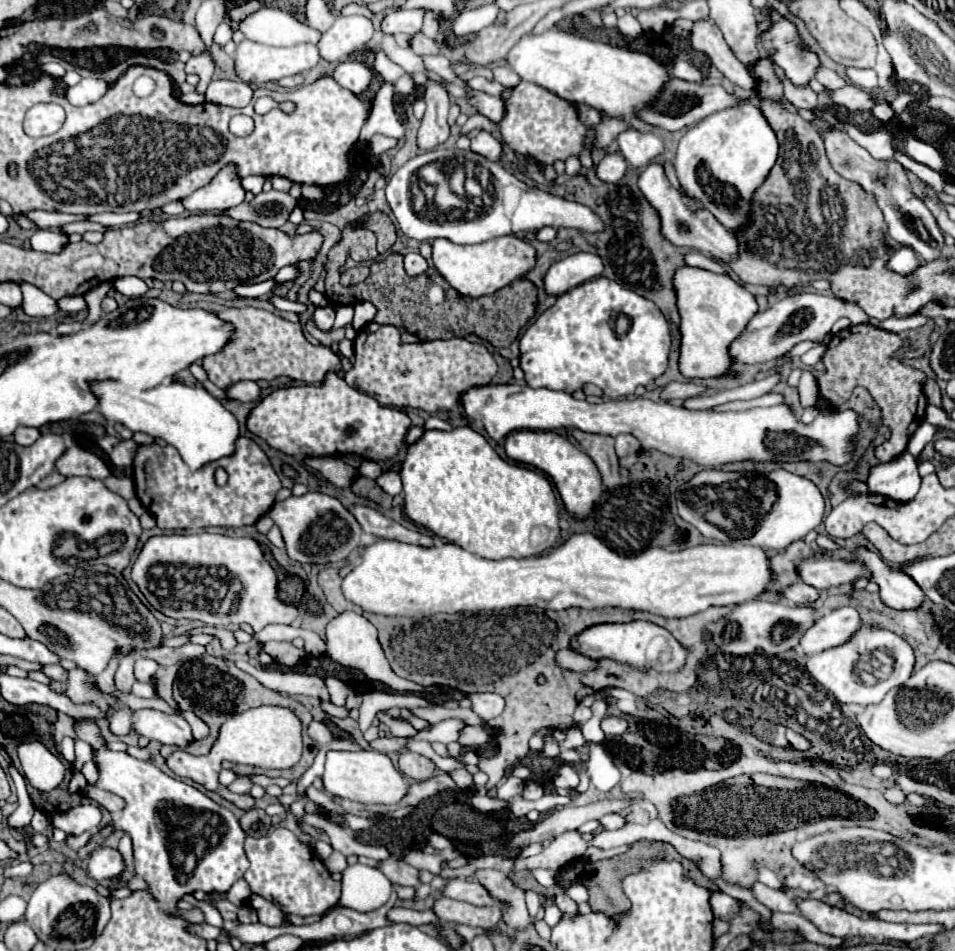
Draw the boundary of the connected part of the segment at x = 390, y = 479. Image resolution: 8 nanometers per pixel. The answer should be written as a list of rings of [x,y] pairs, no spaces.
[[[386,471],[379,476],[375,482],[387,494],[391,496],[398,495],[402,492],[402,482],[398,473],[393,471]]]

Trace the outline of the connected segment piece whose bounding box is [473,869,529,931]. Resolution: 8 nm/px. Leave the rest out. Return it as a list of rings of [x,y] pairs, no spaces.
[[[477,869],[475,879],[489,891],[491,897],[497,897],[503,905],[503,921],[509,929],[523,931],[529,927],[529,915],[525,907],[525,891],[515,887],[515,883],[495,869]]]

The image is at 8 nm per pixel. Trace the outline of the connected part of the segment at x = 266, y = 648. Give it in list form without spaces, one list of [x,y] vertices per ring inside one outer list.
[[[267,643],[263,645],[262,652],[269,653],[277,663],[293,667],[299,663],[299,659],[305,655],[303,649],[293,647],[291,643]]]

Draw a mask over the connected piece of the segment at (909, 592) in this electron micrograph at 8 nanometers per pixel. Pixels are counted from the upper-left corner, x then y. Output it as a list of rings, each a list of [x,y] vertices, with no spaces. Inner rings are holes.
[[[855,547],[855,559],[865,565],[871,579],[879,585],[885,605],[893,609],[917,609],[925,601],[921,587],[907,573],[901,573],[901,569],[895,569],[883,561],[879,553],[865,547]]]

